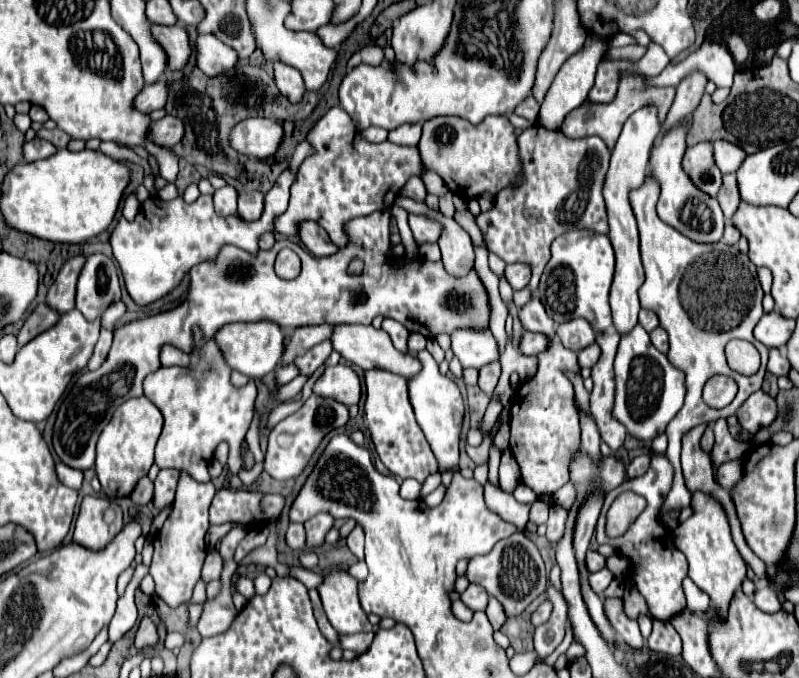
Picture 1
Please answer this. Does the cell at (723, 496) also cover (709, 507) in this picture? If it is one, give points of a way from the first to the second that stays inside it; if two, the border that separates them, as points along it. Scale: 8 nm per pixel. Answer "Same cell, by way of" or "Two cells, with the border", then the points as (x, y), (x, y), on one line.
Two cells, with the border (692, 493), (697, 491), (708, 492), (724, 506), (732, 538), (747, 565)

